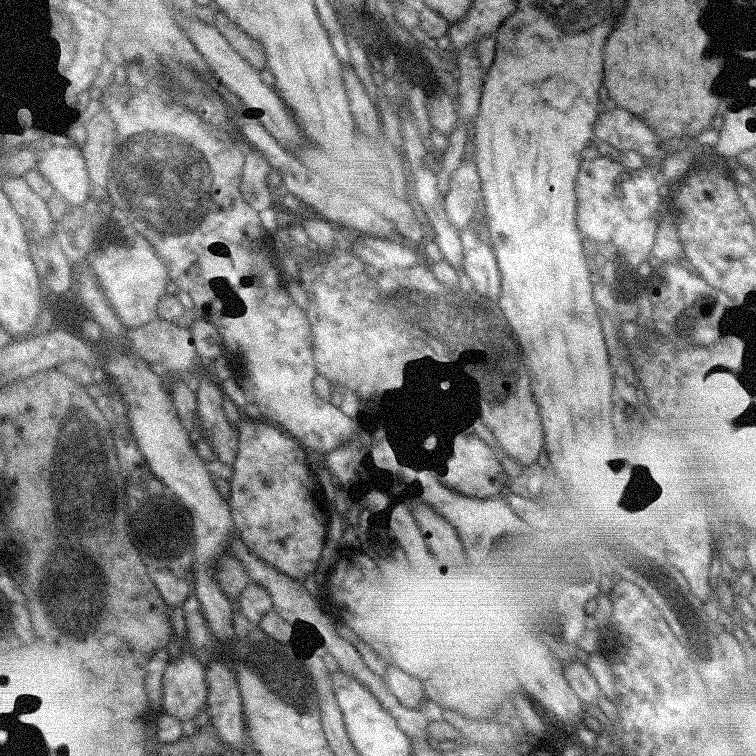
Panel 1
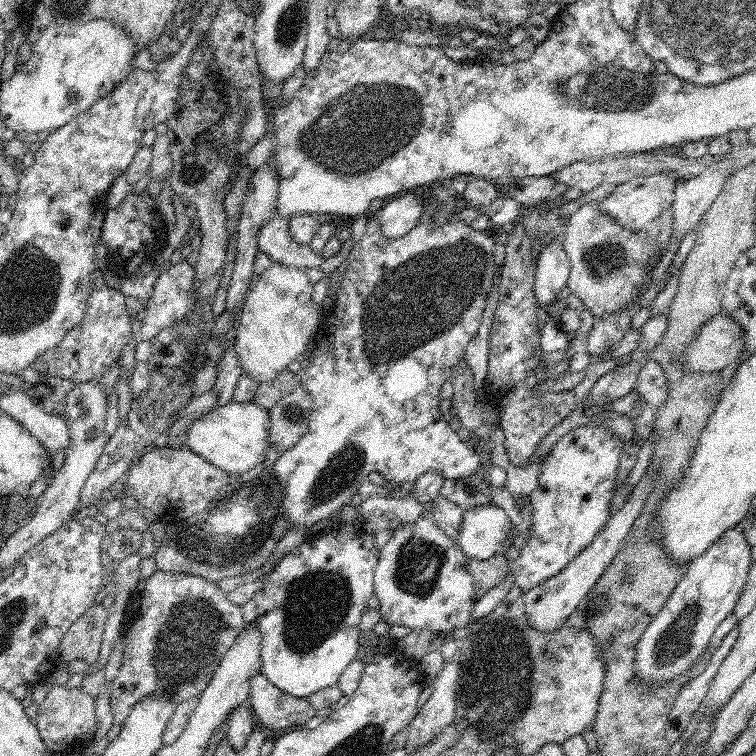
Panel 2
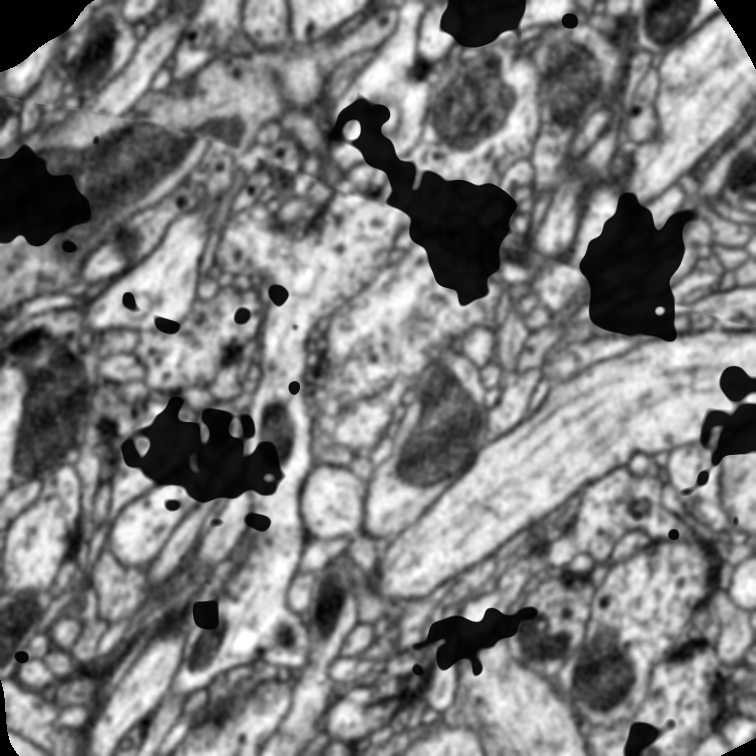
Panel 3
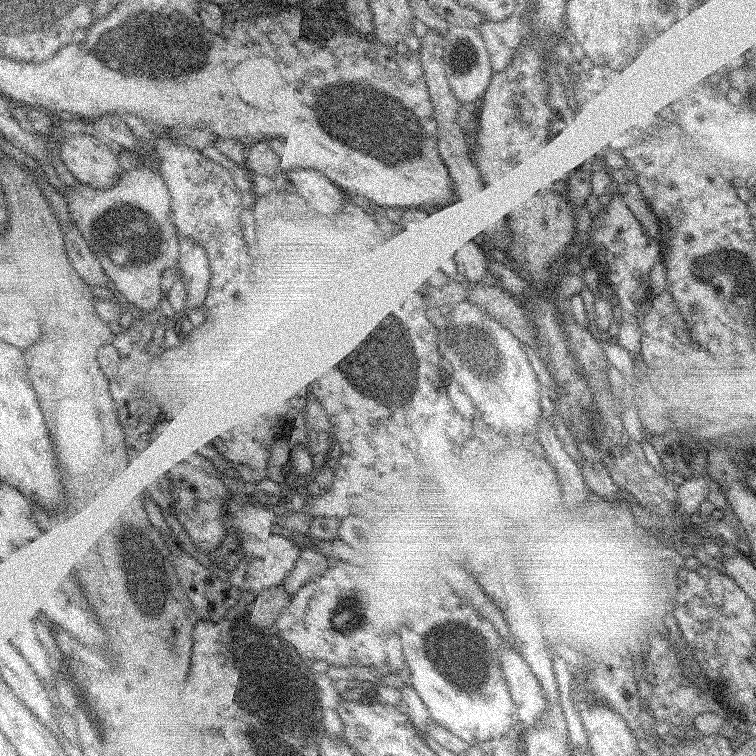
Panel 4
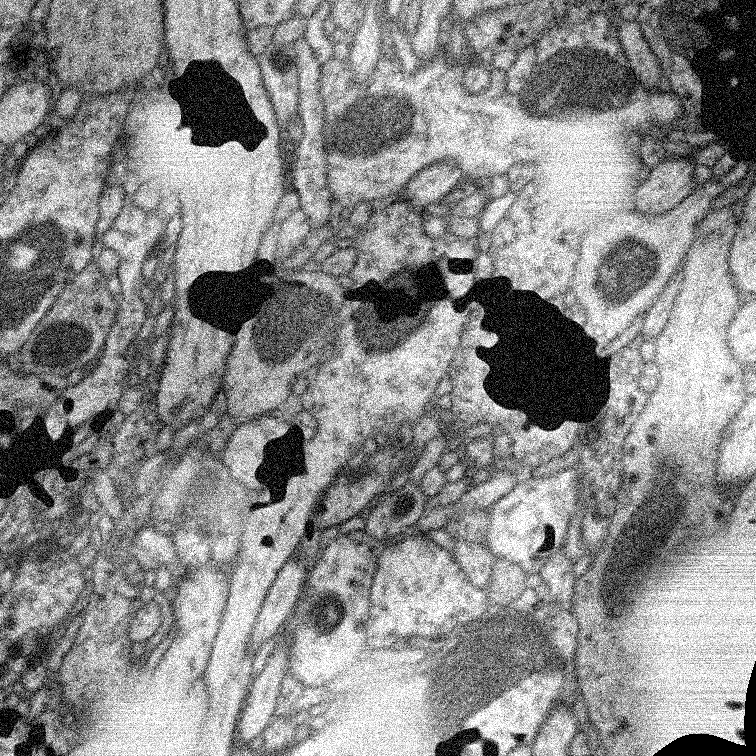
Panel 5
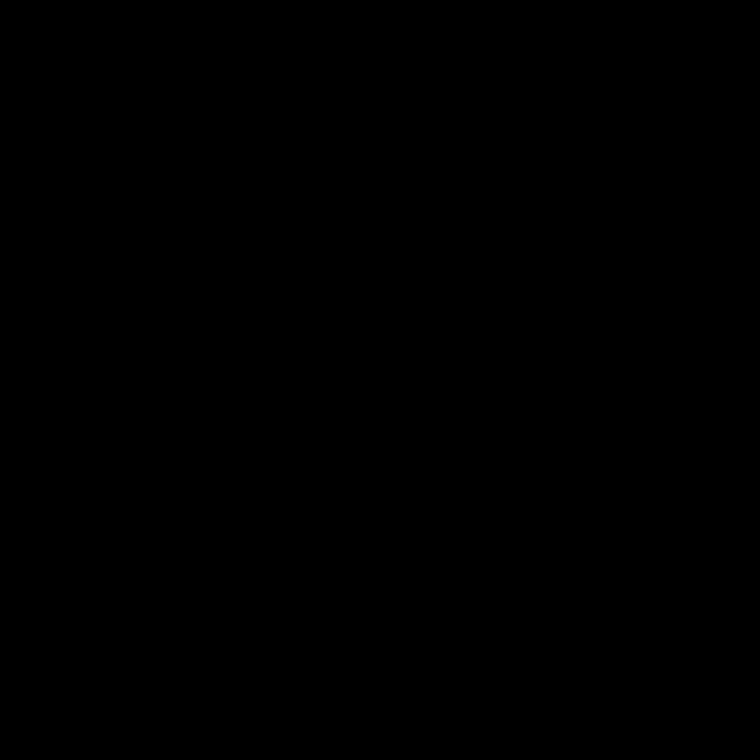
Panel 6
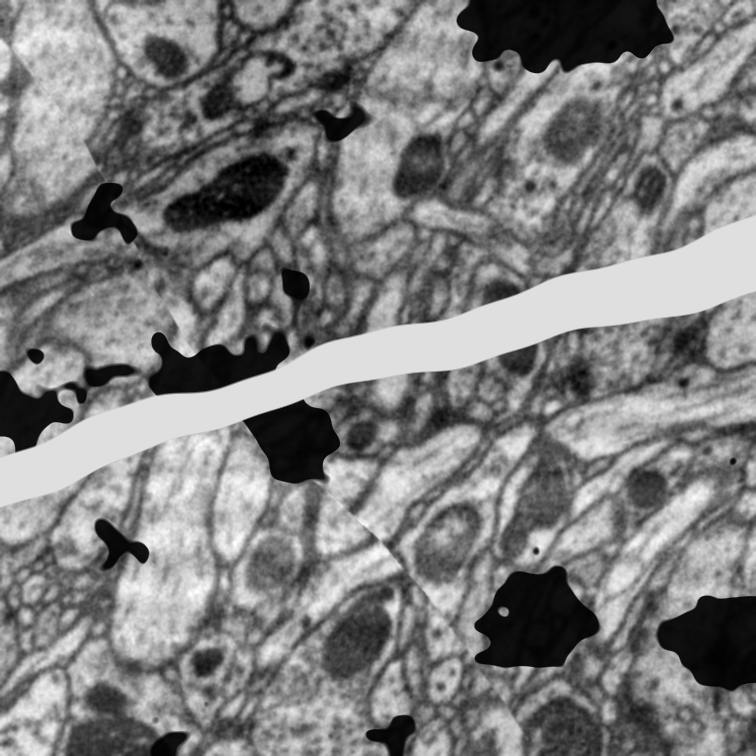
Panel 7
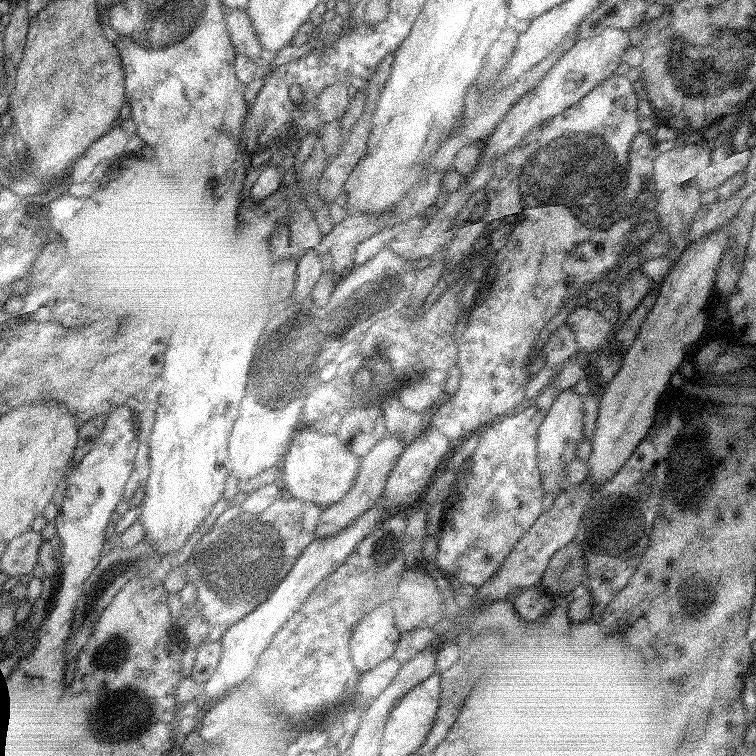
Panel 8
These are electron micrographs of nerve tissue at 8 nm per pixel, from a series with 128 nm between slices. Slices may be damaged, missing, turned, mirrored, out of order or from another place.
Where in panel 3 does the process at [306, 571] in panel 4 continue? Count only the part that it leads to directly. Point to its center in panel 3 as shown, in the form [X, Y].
[118, 368]

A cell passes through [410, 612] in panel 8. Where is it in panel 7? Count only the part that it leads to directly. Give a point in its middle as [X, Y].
[444, 682]

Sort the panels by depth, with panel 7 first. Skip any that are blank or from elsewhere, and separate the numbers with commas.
7, 8, 1, 3, 5, 4, 2

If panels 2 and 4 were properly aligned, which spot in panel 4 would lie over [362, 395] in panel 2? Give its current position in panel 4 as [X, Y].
[412, 437]

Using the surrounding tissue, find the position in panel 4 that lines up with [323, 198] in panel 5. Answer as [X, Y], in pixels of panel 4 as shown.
[417, 198]

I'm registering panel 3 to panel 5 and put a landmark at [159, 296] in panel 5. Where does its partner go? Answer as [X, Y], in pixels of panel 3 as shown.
[529, 532]

